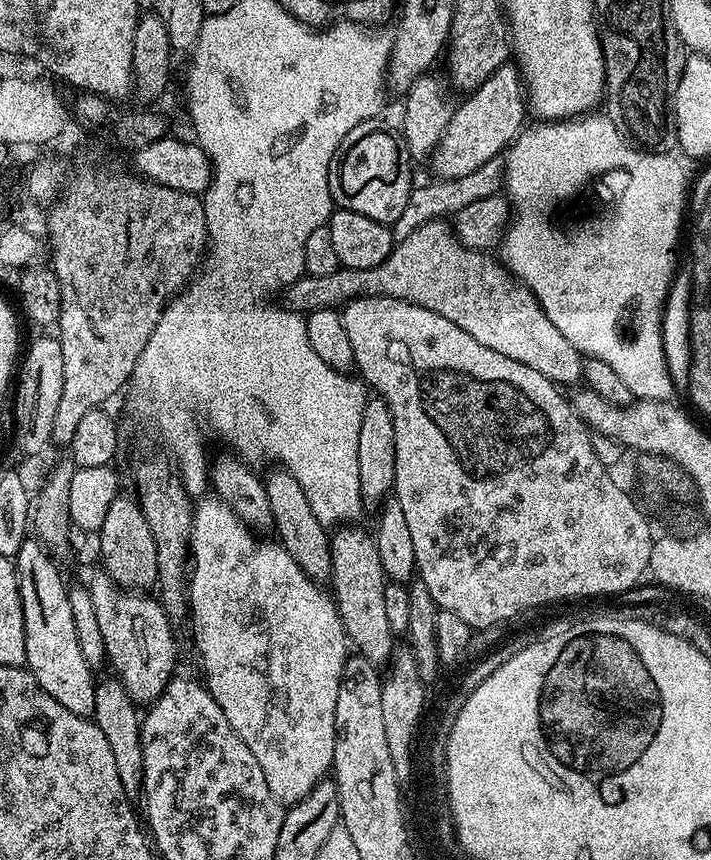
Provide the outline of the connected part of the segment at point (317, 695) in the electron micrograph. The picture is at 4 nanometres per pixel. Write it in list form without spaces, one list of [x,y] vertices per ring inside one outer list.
[[[211,498],[211,499],[212,499],[212,500],[200,500],[200,501],[198,501],[198,502],[197,502],[197,501],[195,501],[195,504],[194,504],[194,511],[193,511],[193,514],[192,514],[192,538],[191,538],[191,541],[190,541],[190,571],[189,571],[189,573],[188,573],[188,575],[187,575],[187,577],[186,577],[186,608],[187,608],[187,611],[188,611],[188,612],[189,612],[189,613],[190,613],[190,616],[191,616],[191,612],[192,612],[192,640],[193,640],[193,642],[194,642],[194,643],[196,643],[196,656],[197,656],[197,658],[198,658],[198,659],[200,659],[200,668],[201,668],[201,670],[202,670],[202,671],[204,671],[204,676],[203,676],[203,675],[202,675],[202,683],[203,683],[203,685],[204,685],[204,687],[205,687],[205,688],[207,688],[207,689],[208,689],[208,692],[209,692],[209,693],[210,693],[210,695],[211,695],[211,696],[212,696],[212,697],[213,697],[213,698],[214,698],[214,702],[218,702],[218,706],[222,706],[222,714],[226,714],[226,722],[230,722],[230,726],[231,726],[231,727],[232,727],[232,729],[234,729],[234,731],[236,731],[236,733],[237,733],[237,734],[238,734],[238,738],[242,738],[242,742],[246,742],[246,746],[250,746],[250,754],[254,754],[254,758],[255,758],[255,760],[256,760],[256,761],[257,761],[257,762],[258,762],[258,766],[262,766],[262,774],[263,774],[263,775],[264,775],[264,777],[266,777],[266,786],[270,786],[270,794],[274,794],[274,798],[278,798],[278,799],[279,799],[279,800],[280,800],[280,802],[281,802],[281,803],[282,803],[282,804],[284,804],[284,805],[286,805],[286,806],[291,806],[291,805],[293,805],[293,804],[296,804],[296,803],[297,803],[297,802],[299,802],[299,801],[301,801],[301,800],[302,800],[302,799],[305,799],[305,798],[306,798],[306,797],[307,797],[307,796],[308,796],[308,795],[309,795],[309,794],[310,794],[310,790],[314,790],[314,786],[315,786],[315,785],[316,785],[316,784],[317,784],[317,782],[318,782],[318,781],[320,781],[320,780],[322,780],[322,779],[325,779],[325,777],[327,777],[327,776],[328,776],[328,775],[329,775],[329,773],[331,773],[331,772],[332,772],[332,759],[333,759],[333,758],[334,758],[334,742],[335,742],[335,741],[336,741],[336,707],[337,707],[337,706],[338,706],[338,686],[339,686],[339,685],[340,685],[340,683],[341,683],[341,682],[342,682],[342,670],[343,670],[343,669],[344,669],[344,664],[345,664],[345,663],[346,663],[346,662],[347,662],[347,660],[348,660],[348,658],[349,658],[349,655],[350,655],[350,641],[349,641],[349,639],[348,639],[348,637],[347,637],[347,636],[345,636],[345,635],[344,635],[344,627],[343,627],[343,626],[342,626],[342,622],[341,622],[341,621],[340,621],[340,615],[339,615],[339,614],[338,614],[338,610],[337,610],[337,609],[336,609],[336,601],[335,601],[335,599],[333,599],[333,597],[332,597],[332,596],[331,596],[331,595],[329,595],[329,593],[328,593],[328,592],[327,592],[327,591],[325,591],[325,589],[324,589],[324,592],[325,592],[325,593],[324,593],[324,592],[323,592],[323,590],[322,590],[322,589],[320,589],[320,588],[323,588],[323,587],[321,587],[321,585],[320,585],[320,584],[319,584],[319,583],[317,583],[317,581],[314,581],[314,580],[311,580],[311,578],[309,578],[309,577],[308,577],[308,576],[307,576],[307,575],[306,575],[306,574],[305,574],[305,572],[304,572],[304,571],[303,571],[303,570],[302,570],[302,566],[298,566],[298,562],[294,562],[294,558],[290,558],[290,554],[289,554],[289,553],[288,553],[288,552],[287,552],[287,551],[286,551],[286,549],[284,549],[284,546],[283,546],[283,544],[281,544],[281,543],[279,543],[279,542],[273,542],[273,544],[271,544],[271,542],[270,542],[270,541],[268,541],[268,540],[264,540],[264,539],[268,539],[268,538],[261,538],[261,537],[260,537],[260,536],[259,536],[259,535],[257,535],[257,533],[255,533],[255,532],[253,532],[253,531],[252,531],[252,529],[251,529],[251,528],[249,528],[249,527],[248,527],[248,525],[247,525],[247,524],[243,524],[243,522],[242,522],[242,521],[240,521],[240,519],[239,519],[239,518],[238,518],[238,514],[234,514],[234,510],[230,510],[230,506],[226,506],[226,505],[225,505],[225,504],[224,504],[224,503],[222,503],[222,501],[221,501],[221,500],[219,500],[219,498]]]

